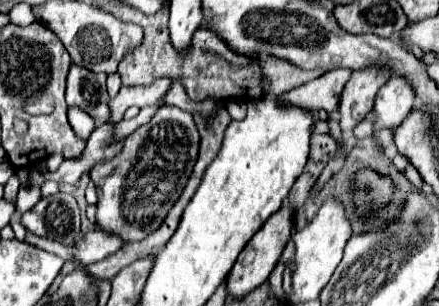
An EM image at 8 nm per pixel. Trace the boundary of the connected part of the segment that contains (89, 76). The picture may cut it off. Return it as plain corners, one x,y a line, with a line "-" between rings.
77,64
69,68
67,78
67,104
87,112
97,124
109,118
109,94
105,86
107,74
91,72

